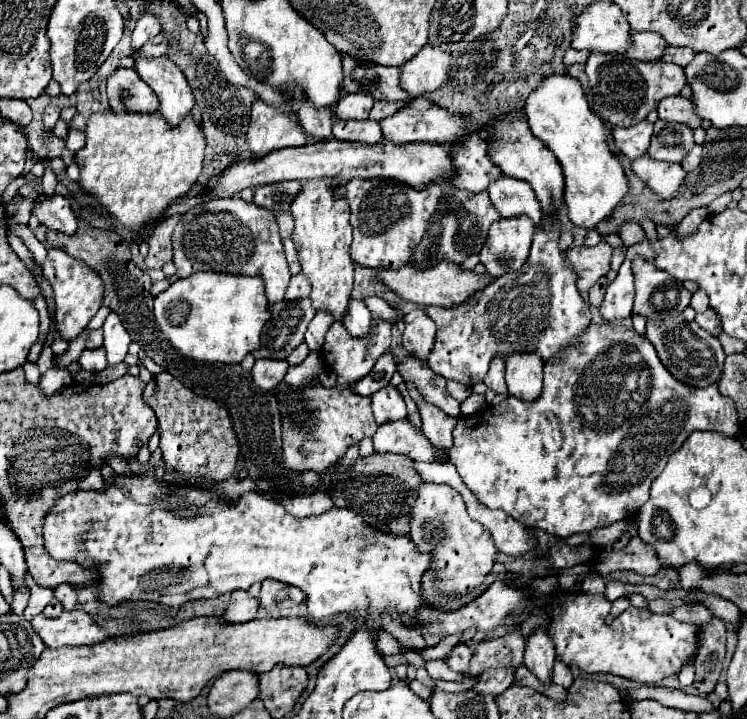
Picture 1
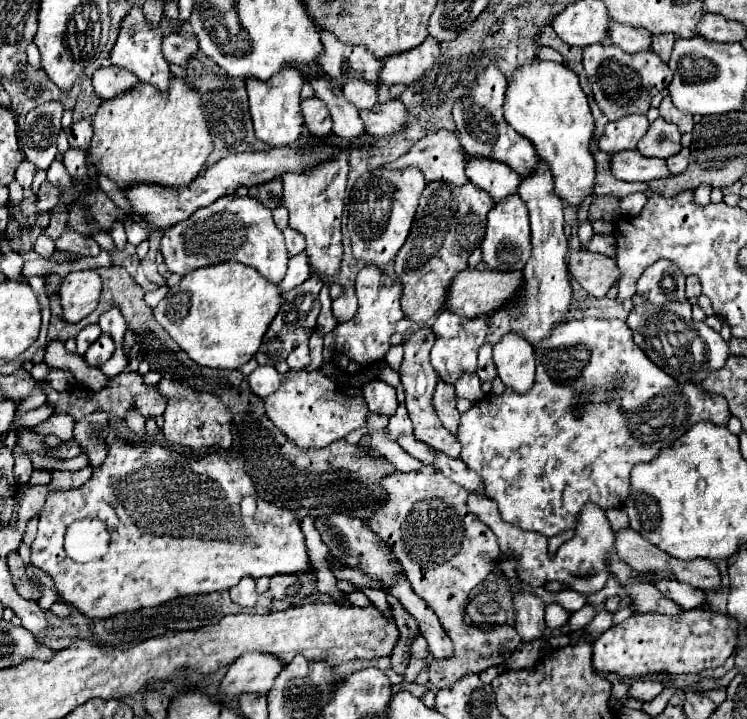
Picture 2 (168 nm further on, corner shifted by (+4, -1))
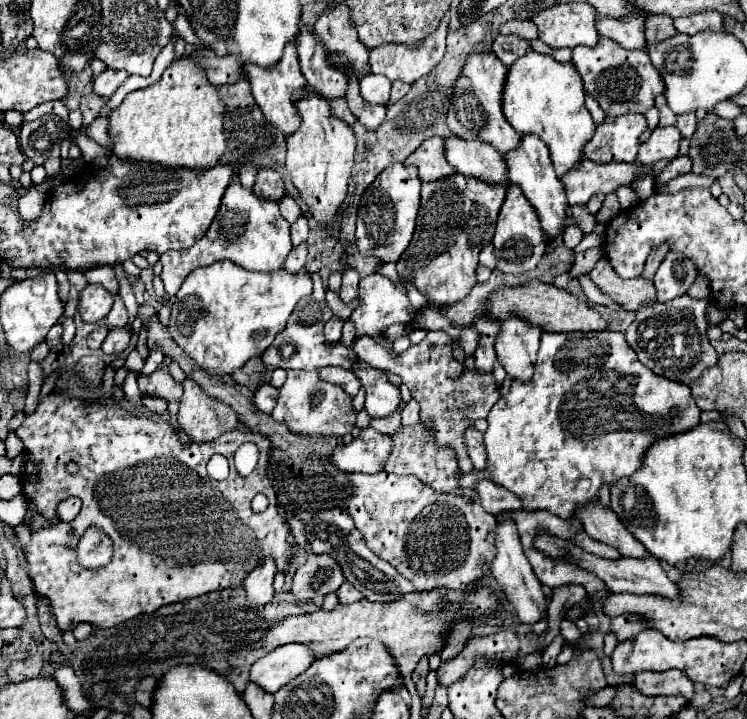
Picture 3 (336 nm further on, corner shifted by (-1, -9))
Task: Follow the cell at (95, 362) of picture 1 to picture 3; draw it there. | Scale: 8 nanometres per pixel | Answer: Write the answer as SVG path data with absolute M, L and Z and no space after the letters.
M113 327L113 329L109 329L109 335L105 337L101 349L105 353L109 353L109 355L111 353L121 353L121 351L127 349L129 341L131 341L131 331L129 329L125 329L125 327Z

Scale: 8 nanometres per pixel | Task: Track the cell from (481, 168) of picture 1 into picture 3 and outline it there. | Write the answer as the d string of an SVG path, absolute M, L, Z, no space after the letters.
M441 137L425 139L405 159L405 163L419 167L419 179L421 181L437 181L437 179L453 173L453 167L449 167L449 163L445 159L445 149L443 149L443 139Z

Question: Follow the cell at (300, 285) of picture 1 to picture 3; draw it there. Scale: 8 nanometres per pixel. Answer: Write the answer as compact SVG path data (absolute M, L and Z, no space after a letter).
M301 243L297 247L291 249L291 253L287 255L285 259L285 269L287 271L299 271L301 267L305 267L305 261L307 261L307 243Z

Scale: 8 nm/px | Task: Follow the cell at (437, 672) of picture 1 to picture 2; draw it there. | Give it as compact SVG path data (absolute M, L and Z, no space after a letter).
M356 586L361 592L363 592L369 600L382 612L391 615L388 610L390 610L390 605L387 601L386 594L383 590L371 589L362 586Z

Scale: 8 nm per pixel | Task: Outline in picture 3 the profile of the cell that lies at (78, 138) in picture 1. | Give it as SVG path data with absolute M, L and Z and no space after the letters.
M95 119L85 131L101 147L111 147L113 149L113 141L109 139L109 119Z

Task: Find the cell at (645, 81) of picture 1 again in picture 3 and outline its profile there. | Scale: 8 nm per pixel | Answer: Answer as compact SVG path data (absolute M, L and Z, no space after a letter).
M599 35L597 47L575 47L571 51L573 65L581 73L585 91L599 103L599 107L607 115L623 115L623 113L645 113L653 107L655 97L665 91L663 79L659 71L653 67L645 49L623 49L613 39L605 39Z

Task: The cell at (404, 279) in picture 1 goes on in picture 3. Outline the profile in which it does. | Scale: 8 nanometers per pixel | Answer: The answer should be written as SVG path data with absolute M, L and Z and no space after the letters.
M529 281L521 287L507 287L491 295L489 299L489 315L493 315L499 321L505 321L511 313L517 313L521 319L527 319L529 323L537 323L543 331L555 331L555 333L569 333L569 331L605 331L609 329L609 321L597 311L589 307L589 303L577 299L577 295L571 295L563 289L557 289L555 285L547 285L541 281Z

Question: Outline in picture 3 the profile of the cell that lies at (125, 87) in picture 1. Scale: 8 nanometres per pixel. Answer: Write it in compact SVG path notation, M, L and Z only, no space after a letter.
M105 69L101 75L97 75L93 79L93 89L97 95L101 95L103 99L109 99L119 87L121 83L127 79L129 75L125 71L115 71L115 69Z

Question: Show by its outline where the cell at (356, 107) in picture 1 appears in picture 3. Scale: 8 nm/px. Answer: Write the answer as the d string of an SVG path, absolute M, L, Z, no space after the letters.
M369 73L369 75L361 77L361 97L367 103L387 105L389 103L389 93L391 93L391 81L385 79L383 75Z

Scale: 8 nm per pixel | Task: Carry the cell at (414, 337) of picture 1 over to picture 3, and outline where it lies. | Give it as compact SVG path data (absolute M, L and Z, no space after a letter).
M457 173L433 183L423 183L417 227L405 255L397 261L397 271L413 277L415 287L429 297L431 303L453 305L463 299L477 283L477 255L493 237L505 193L505 187L489 187L489 183L481 183L481 179L465 179Z

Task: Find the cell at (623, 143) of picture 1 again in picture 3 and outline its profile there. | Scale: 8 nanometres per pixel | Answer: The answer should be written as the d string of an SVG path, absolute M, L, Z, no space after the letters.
M625 113L619 117L607 115L603 123L595 127L593 139L585 143L585 157L595 163L633 163L639 151L639 137L645 129L645 117L639 113Z

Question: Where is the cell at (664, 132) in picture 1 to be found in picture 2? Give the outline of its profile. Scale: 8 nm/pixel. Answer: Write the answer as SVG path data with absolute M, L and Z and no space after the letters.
M658 117L654 123L650 123L648 133L638 143L638 151L646 157L658 157L668 159L676 155L682 149L680 145L680 131L676 125L664 121Z

